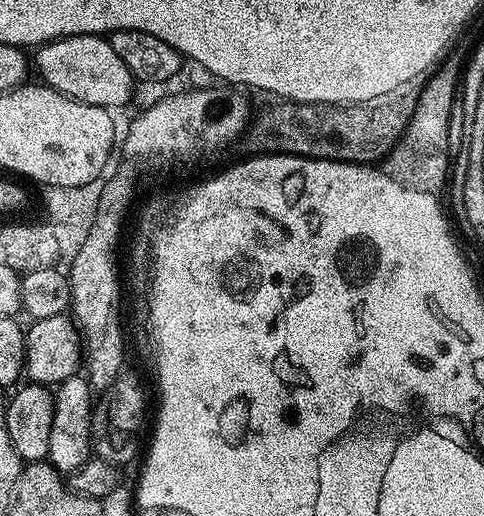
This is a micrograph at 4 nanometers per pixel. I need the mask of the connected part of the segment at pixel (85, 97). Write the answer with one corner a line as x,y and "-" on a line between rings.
82,34
59,38
56,42
46,42
33,54
33,66
39,69
42,85
52,86
70,98
79,102
88,102
94,106
116,108
123,106
131,98
133,79
129,68
121,61
121,56
113,52
110,41
98,34

